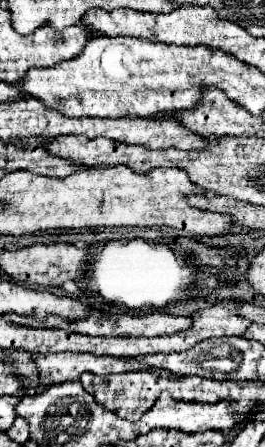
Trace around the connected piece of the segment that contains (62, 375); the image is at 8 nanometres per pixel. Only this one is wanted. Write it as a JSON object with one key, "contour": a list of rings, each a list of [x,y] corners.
{"contour":[[[47,353],[33,355],[33,363],[37,365],[39,385],[55,385],[65,381],[77,381],[81,373],[89,371],[95,375],[109,373],[125,373],[125,371],[145,371],[147,365],[141,365],[137,359],[121,359],[121,357],[97,357],[89,353]]]}

